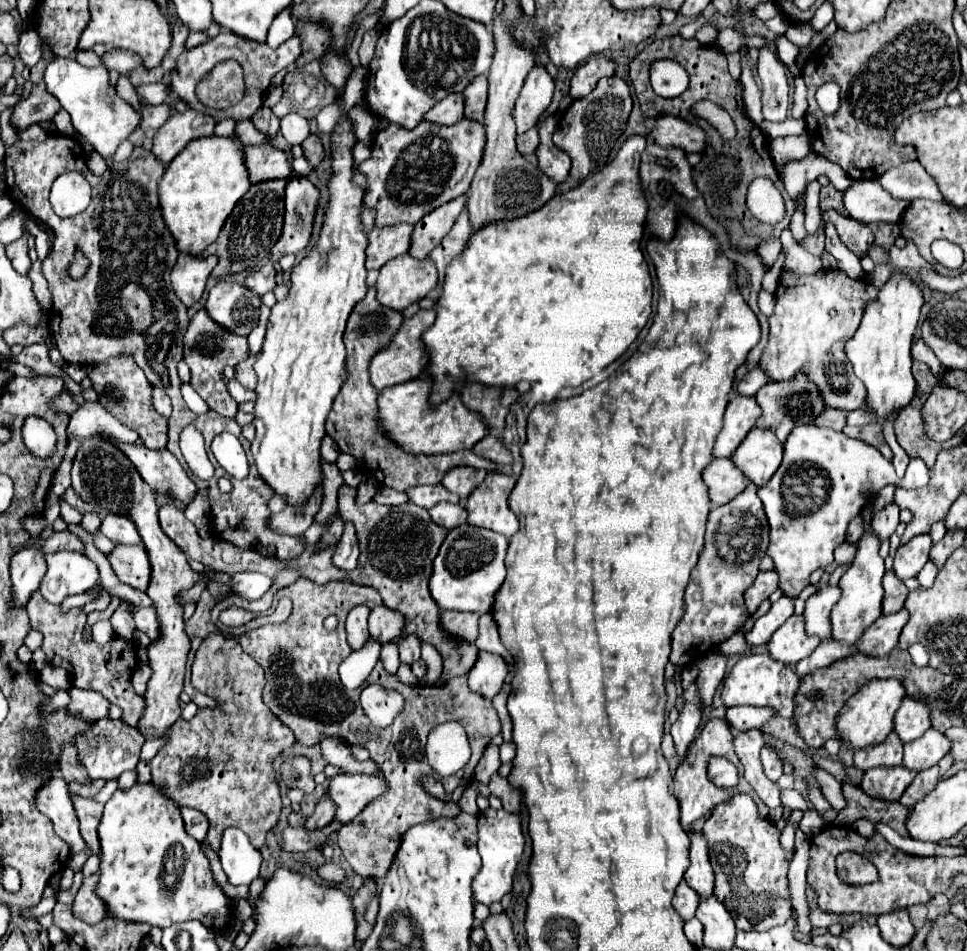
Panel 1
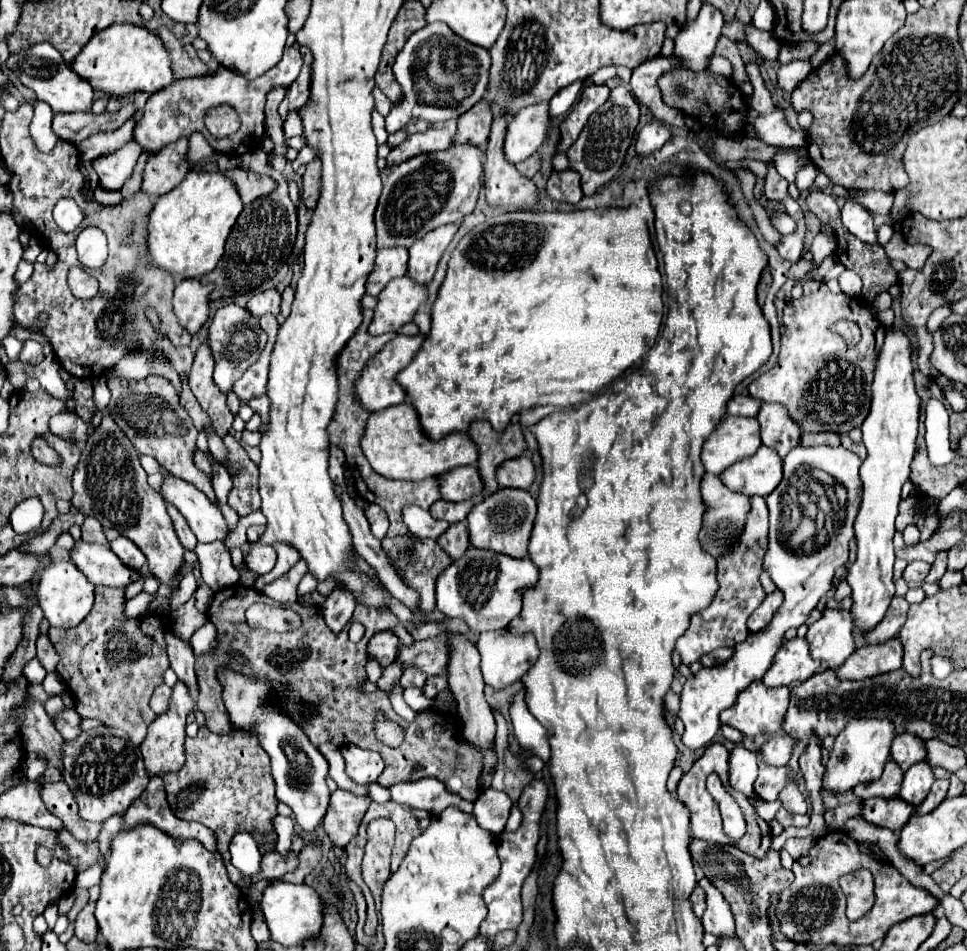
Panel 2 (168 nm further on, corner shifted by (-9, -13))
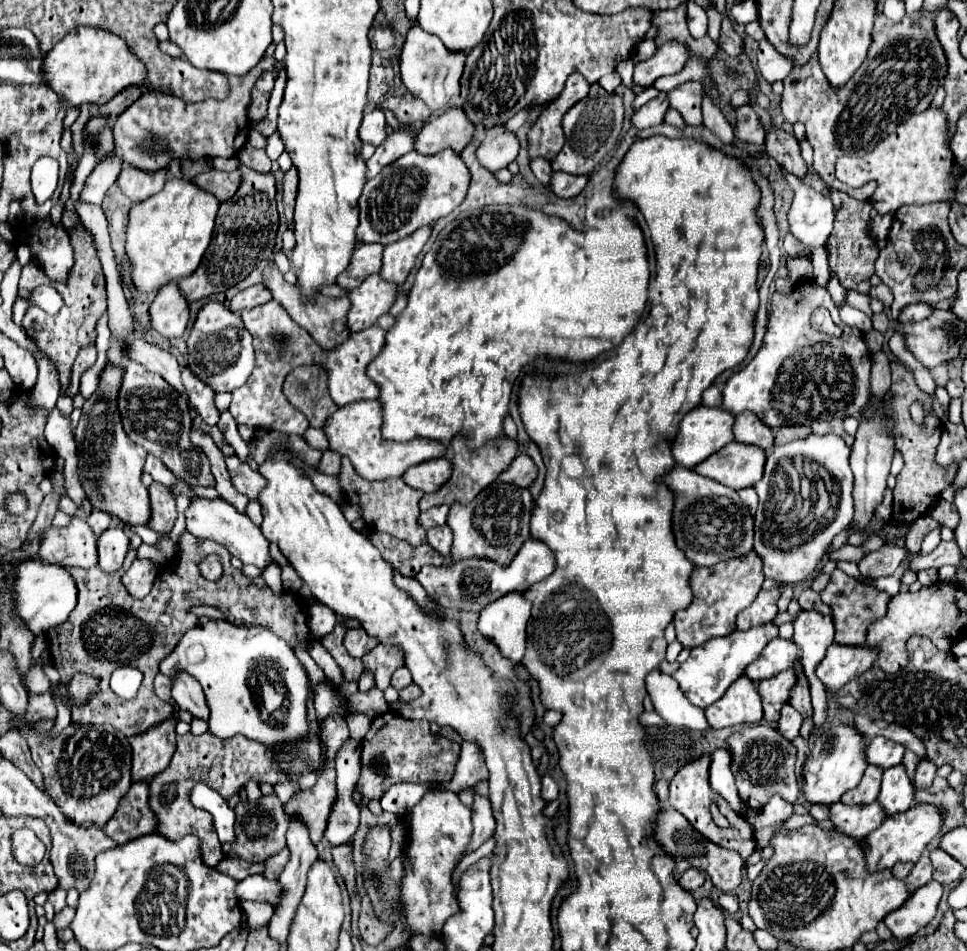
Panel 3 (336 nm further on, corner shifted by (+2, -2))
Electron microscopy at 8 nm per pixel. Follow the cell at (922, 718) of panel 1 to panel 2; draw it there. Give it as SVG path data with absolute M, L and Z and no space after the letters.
M900 734L894 738L892 748L890 748L890 758L906 772L910 766L914 766L914 762L924 760L926 756L926 748L924 742L914 736L914 734Z

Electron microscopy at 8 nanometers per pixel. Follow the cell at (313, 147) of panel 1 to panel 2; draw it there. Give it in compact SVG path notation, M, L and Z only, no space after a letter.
M312 160L306 164L306 172L302 176L302 202L308 210L314 210L316 200L320 196L320 160Z

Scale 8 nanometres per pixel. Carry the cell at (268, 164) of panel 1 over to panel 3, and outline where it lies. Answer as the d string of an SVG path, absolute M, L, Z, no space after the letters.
M209 169L201 175L197 175L193 179L195 185L199 185L201 189L207 189L211 191L219 201L225 201L225 199L231 199L235 195L235 191L239 189L239 183L241 183L241 173L239 171L231 171L231 173L225 173L225 171L217 171L217 169Z

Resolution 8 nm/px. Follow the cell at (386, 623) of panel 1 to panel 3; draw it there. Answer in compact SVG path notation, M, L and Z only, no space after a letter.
M349 629L347 635L345 635L345 647L347 647L351 657L359 657L361 659L375 645L379 645L379 639L367 635L367 631L363 631L363 629Z

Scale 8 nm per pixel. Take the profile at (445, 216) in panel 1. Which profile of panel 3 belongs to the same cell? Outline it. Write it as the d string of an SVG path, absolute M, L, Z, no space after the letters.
M425 225L417 231L413 231L413 235L409 235L407 239L401 239L401 241L391 243L389 247L385 247L381 275L387 281L403 285L409 271L415 267L417 255L421 253L421 249L427 243L429 235L431 235L431 227Z

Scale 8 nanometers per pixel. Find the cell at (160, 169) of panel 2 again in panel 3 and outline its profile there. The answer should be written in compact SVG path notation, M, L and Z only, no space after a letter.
M125 165L125 169L121 169L121 175L117 179L119 189L133 201L145 201L147 197L155 195L157 191L163 189L165 185L165 177L167 177L167 169L159 169L159 171L143 171L137 169L133 165Z

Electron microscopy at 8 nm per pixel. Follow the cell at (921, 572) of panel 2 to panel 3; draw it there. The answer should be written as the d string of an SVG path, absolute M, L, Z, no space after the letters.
M883 545L881 549L865 555L859 561L859 571L863 577L871 577L871 579L893 575L893 571L903 563L905 555L907 555L907 551L903 547Z

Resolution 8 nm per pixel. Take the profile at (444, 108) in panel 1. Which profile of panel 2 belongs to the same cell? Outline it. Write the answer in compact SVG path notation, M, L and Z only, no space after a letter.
M448 120L444 124L436 122L426 132L412 134L412 138L406 138L404 144L398 144L396 148L392 148L388 158L386 158L386 166L400 164L400 162L404 162L416 154L448 150L454 134L456 134L456 120Z

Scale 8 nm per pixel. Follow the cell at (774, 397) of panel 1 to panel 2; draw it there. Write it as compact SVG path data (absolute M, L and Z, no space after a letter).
M762 404L758 416L762 444L774 448L784 458L800 442L800 428L780 404Z

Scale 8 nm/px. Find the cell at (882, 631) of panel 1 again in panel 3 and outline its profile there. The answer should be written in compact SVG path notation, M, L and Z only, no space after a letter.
M833 643L817 667L817 677L829 691L833 691L837 687L843 687L849 679L857 679L857 675L871 669L875 661L877 647Z

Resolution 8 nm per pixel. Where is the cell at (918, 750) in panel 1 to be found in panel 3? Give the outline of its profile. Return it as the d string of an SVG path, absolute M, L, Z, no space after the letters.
M895 765L891 769L885 769L883 773L883 783L881 783L881 793L879 793L879 803L883 805L887 815L905 811L911 807L911 801L915 797L915 787L911 779L907 777L905 765Z

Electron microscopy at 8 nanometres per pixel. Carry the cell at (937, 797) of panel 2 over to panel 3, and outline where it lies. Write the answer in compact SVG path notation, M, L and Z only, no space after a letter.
M925 757L925 759L919 763L917 773L915 773L915 777L913 777L915 789L927 789L927 787L931 787L933 777L935 777L935 771L937 771L937 767Z

